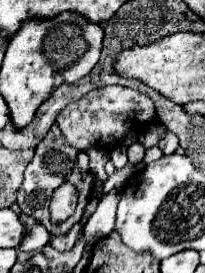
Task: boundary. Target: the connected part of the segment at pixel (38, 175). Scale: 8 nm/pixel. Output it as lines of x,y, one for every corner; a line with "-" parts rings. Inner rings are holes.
53,124
51,130
47,132
47,136
39,142
39,146
35,148
35,156
33,160
27,164
27,170
25,170
25,182
23,186
17,190
17,204
21,208
23,214
29,214
37,220
41,220
41,224
49,230
51,236
63,236
67,234
67,230
81,218
81,214
73,214
67,222
55,226
49,218
49,200
51,200
51,194
57,186
61,186
63,182
71,182
77,186
77,190
81,192
81,212
85,208
85,204
89,202
89,194
91,194
91,186
93,186
93,180
89,174
81,174
79,168
77,168
77,150
73,146
67,144
65,136
61,134
59,126
-
31,198
33,198
33,206
31,206

